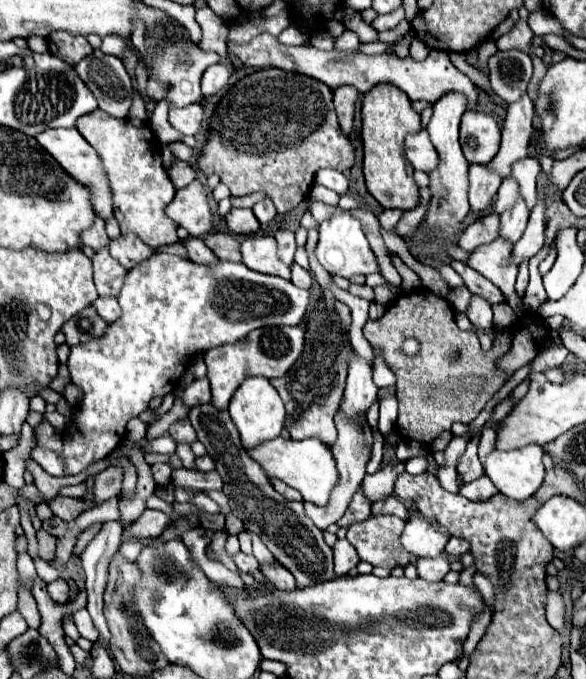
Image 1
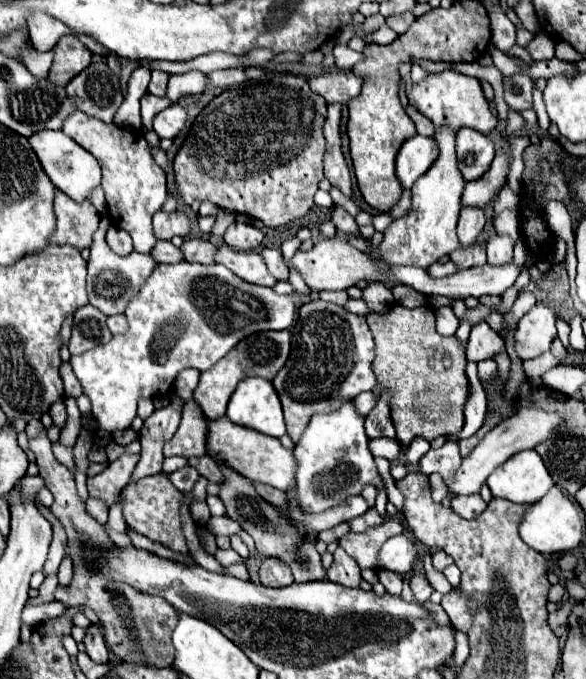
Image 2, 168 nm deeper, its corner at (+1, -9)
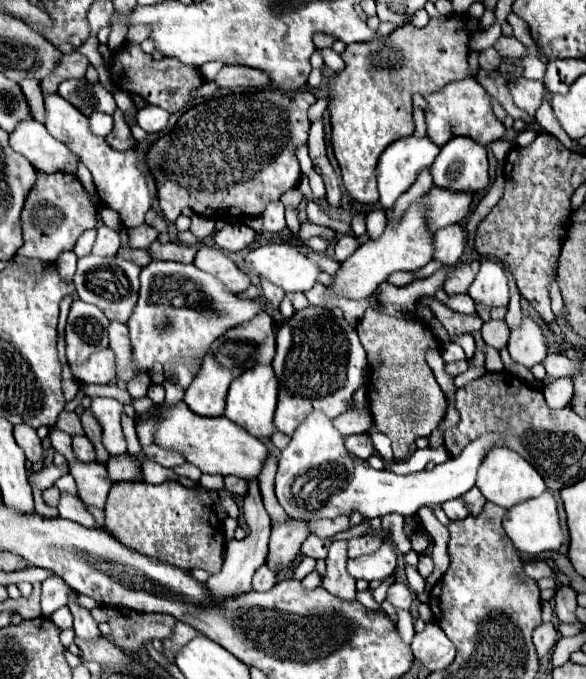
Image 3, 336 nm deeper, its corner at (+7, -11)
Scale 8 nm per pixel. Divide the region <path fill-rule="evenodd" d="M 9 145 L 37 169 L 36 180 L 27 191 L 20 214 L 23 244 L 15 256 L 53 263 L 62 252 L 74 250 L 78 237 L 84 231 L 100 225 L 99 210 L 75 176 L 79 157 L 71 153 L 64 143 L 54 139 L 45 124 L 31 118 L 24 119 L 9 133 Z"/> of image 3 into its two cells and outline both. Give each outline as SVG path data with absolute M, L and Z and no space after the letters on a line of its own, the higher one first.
M24 119L18 123L9 133L9 145L28 159L37 171L77 173L79 157L71 153L64 143L54 139L45 124L35 119Z
M36 171L36 180L27 191L20 214L22 247L15 256L40 259L53 263L62 252L74 250L78 237L86 230L100 225L99 210L86 195L75 174L62 171L45 173Z

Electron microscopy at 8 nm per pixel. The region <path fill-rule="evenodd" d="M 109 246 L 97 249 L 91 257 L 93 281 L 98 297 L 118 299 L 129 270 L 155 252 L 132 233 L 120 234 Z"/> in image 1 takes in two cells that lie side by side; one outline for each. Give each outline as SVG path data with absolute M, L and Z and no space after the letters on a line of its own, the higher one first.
M132 233L120 234L118 238L113 238L108 248L122 267L131 270L143 260L148 260L155 252L154 248L145 245L140 238Z
M108 246L97 249L91 257L93 267L93 281L98 297L113 297L118 299L123 287L124 278L129 272L113 259Z

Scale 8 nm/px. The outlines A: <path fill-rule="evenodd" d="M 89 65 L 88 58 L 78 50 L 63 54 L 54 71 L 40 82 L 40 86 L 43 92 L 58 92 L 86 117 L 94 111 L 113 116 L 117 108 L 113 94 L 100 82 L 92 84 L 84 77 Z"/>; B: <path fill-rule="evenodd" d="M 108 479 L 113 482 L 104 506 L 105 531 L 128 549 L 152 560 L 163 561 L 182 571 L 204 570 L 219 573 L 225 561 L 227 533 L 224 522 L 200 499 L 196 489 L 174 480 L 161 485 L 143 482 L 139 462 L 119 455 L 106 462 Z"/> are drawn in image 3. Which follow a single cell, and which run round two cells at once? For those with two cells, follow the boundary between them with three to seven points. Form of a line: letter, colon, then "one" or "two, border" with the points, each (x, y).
A: two, border (83, 77), (67, 78), (57, 87), (57, 91)
B: two, border (142, 480), (122, 480), (113, 483)

